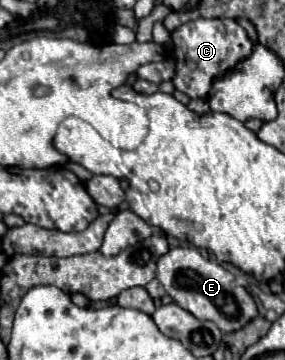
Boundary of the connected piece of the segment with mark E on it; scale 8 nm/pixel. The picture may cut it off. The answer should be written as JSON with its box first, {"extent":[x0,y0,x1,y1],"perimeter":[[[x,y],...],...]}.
{"extent":[157,248,257,332],"perimeter":[[[173,248],[161,256],[157,262],[157,278],[175,304],[191,312],[197,320],[217,324],[221,332],[239,330],[257,316],[255,300],[243,286],[233,284],[233,274],[217,262],[203,258],[195,248]]]}

